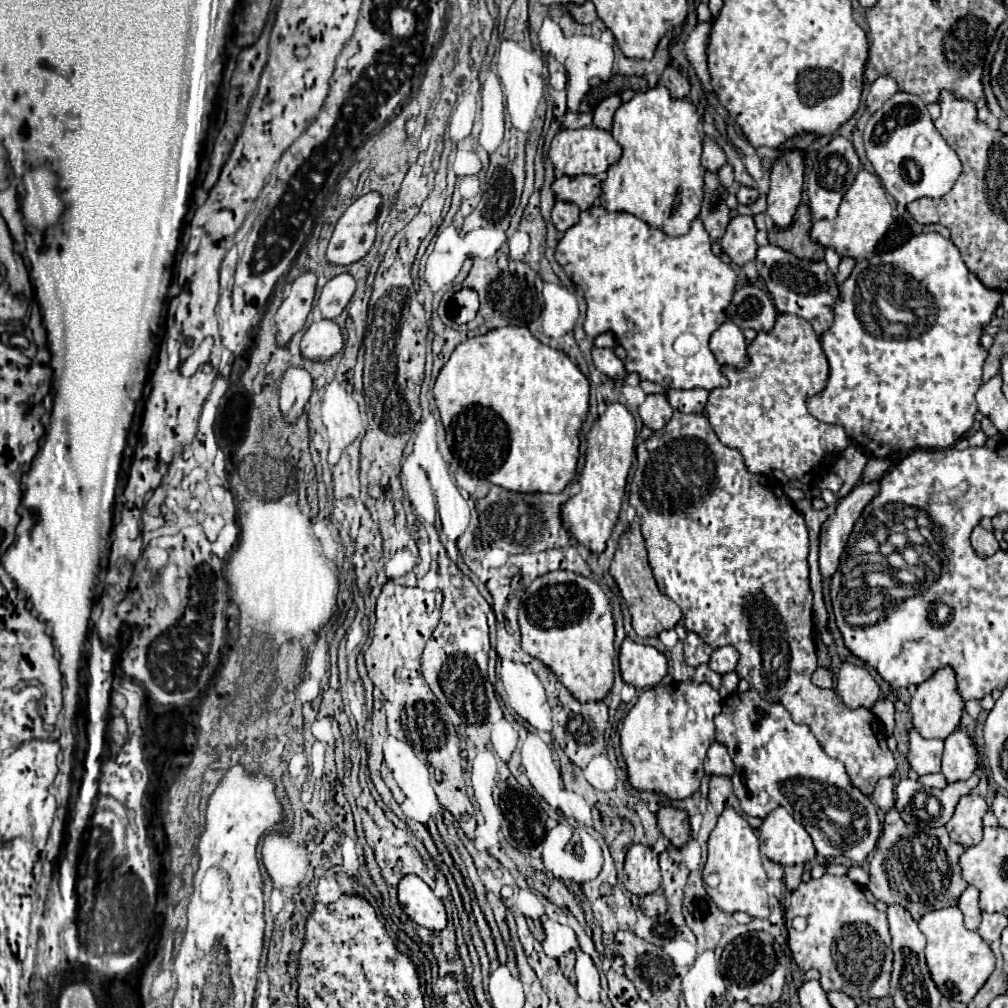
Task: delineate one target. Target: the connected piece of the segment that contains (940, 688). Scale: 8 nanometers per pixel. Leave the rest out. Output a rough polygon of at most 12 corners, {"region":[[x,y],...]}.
{"region":[[950,668],[916,688],[910,728],[946,740],[964,702]]}

